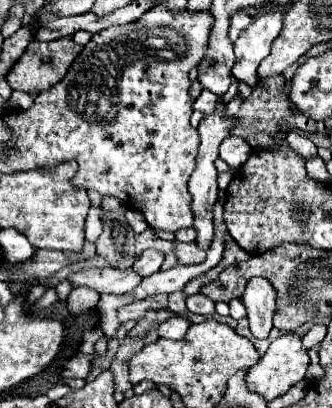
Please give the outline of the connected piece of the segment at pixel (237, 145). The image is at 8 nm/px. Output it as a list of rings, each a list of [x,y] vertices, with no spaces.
[[[227,137],[219,147],[219,157],[231,167],[239,169],[251,153],[251,147],[241,137]]]

